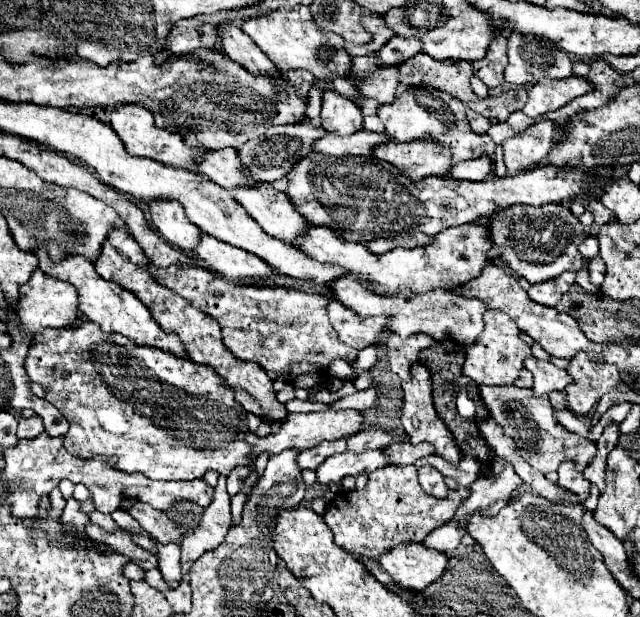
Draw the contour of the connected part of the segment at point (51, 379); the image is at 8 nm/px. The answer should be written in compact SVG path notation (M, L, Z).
M82 323L82 325L76 325L76 327L64 327L64 329L48 329L48 331L40 331L32 343L32 347L28 349L28 355L26 355L26 361L24 361L24 367L26 367L26 373L30 377L30 381L36 381L44 387L46 391L46 401L50 401L70 423L70 431L64 435L64 447L68 453L76 455L76 457L104 457L104 459L116 459L116 469L118 471L124 471L124 473L142 473L150 479L168 479L168 481L178 481L178 479L186 479L186 481L192 481L192 479L200 479L204 477L204 473L208 469L216 471L216 473L224 473L228 475L234 467L238 465L246 465L248 463L248 453L254 453L254 455L260 455L262 451L268 451L268 455L276 455L284 449L310 449L310 447L316 447L320 445L322 441L336 441L336 439L342 439L342 437L352 437L360 431L362 423L364 423L364 417L360 411L356 409L340 409L340 411L334 411L334 409L328 409L328 411L316 411L316 413L290 413L288 419L282 423L280 431L278 433L272 433L268 437L258 437L256 433L250 433L248 431L248 425L246 425L246 411L240 407L240 403L236 403L232 391L228 391L228 387L224 387L224 381L214 373L210 371L210 367L204 367L204 365L198 365L186 357L176 357L174 353L168 353L164 349L158 349L158 347L136 347L128 337L124 335L104 335L100 331L100 327L96 327L96 323Z

